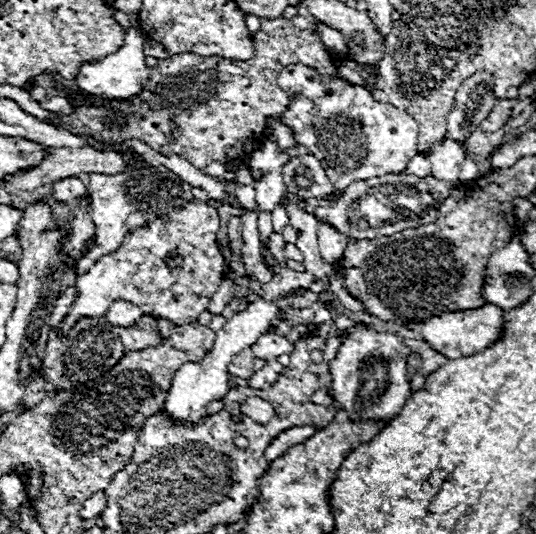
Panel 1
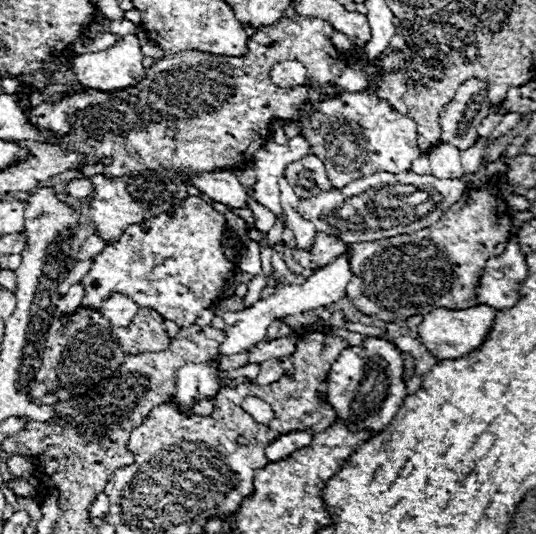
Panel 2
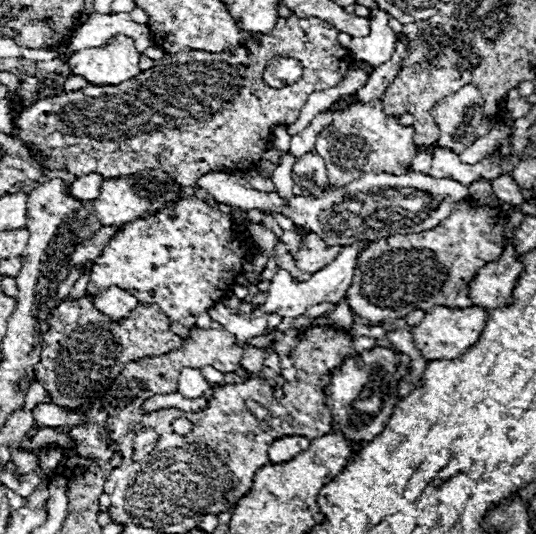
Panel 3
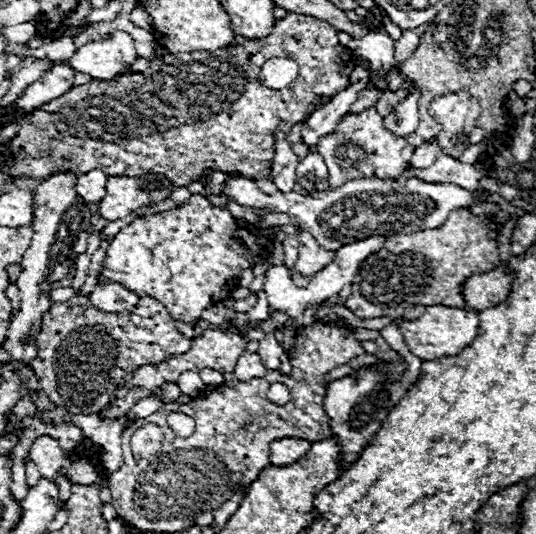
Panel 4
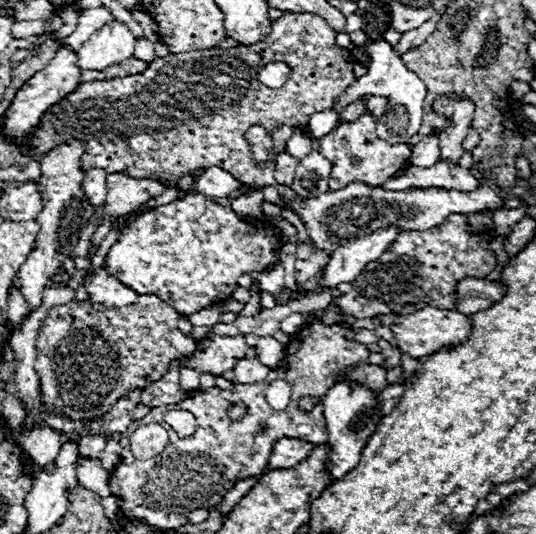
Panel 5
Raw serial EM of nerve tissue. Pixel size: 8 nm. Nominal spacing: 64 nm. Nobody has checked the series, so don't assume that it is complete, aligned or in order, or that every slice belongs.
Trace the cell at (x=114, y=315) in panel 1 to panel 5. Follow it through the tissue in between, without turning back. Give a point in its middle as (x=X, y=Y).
(x=102, y=288)

